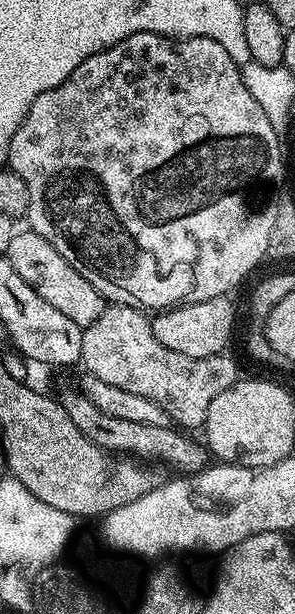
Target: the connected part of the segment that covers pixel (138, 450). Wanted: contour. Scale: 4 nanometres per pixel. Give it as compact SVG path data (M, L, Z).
M78 387L64 390L62 394L57 394L56 399L64 407L64 411L68 411L68 419L72 419L72 423L76 423L80 435L92 439L92 443L96 443L96 447L106 450L111 455L129 455L135 459L145 459L147 462L157 463L167 470L175 469L173 472L178 475L200 473L207 468L207 446L200 441L199 443L192 441L188 438L191 436L185 435L177 428L148 427L148 423L132 423L128 419L112 419L112 415L100 411L100 407L96 407L96 403L92 403L92 399L83 395L81 388Z

